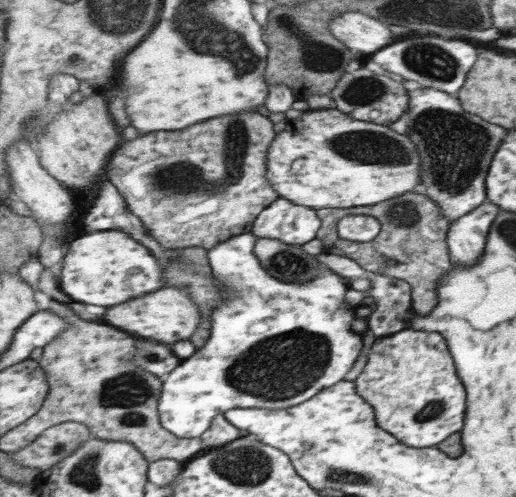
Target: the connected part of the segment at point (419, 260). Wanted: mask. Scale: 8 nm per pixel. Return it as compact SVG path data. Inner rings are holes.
M412 192L370 206L318 209L316 215L320 219L320 228L315 238L322 243L324 252L350 258L369 273L385 271L396 280L406 282L411 288L414 314L420 317L431 314L439 302L439 281L452 268L450 250L447 248L447 231L450 230L451 222L440 213L440 207L435 201L424 194ZM348 214L374 217L380 222L380 232L370 242L341 239L336 230L336 222ZM386 260L394 260L396 265L386 265Z

